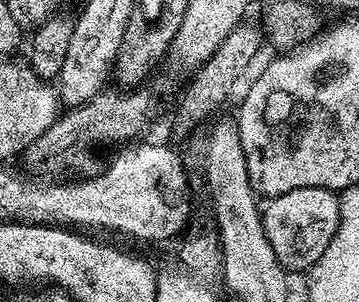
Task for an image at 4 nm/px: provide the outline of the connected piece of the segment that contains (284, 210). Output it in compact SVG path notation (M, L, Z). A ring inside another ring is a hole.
M308 187L307 189L291 189L291 193L274 195L263 207L263 222L265 225L267 241L271 243L271 248L275 251L275 257L283 268L290 272L308 272L309 268L323 257L327 245L337 235L337 230L341 225L341 201L336 191L328 191L325 187Z

